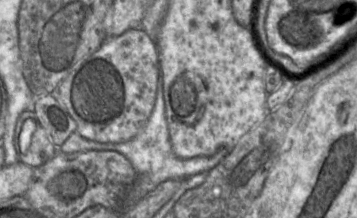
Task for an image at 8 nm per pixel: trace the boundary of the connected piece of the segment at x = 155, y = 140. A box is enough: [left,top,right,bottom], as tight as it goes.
[59,76,230,188]

